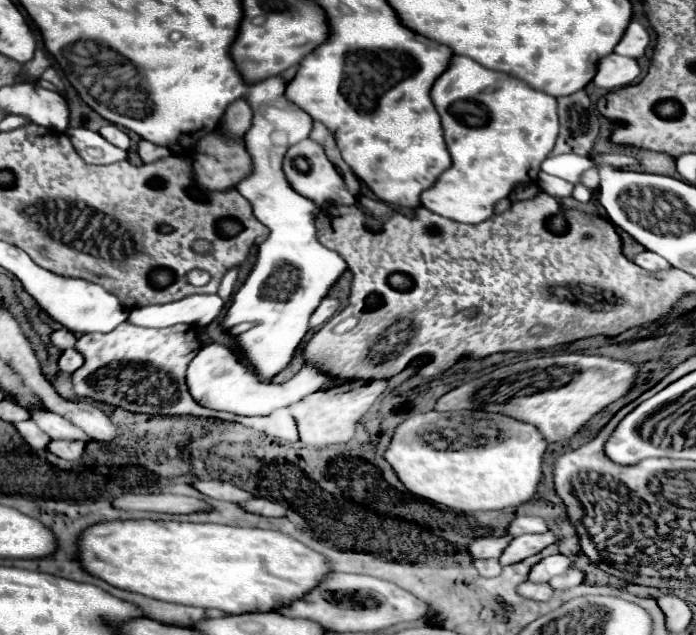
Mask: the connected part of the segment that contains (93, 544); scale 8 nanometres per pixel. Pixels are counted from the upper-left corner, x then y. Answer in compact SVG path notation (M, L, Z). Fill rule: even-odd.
M127 520L103 522L81 534L81 564L89 574L109 582L115 588L131 590L149 598L199 606L219 608L225 614L247 612L275 612L283 604L297 602L303 592L315 590L333 566L327 556L311 550L303 542L279 530L261 528L233 528L223 524L191 524L165 520Z

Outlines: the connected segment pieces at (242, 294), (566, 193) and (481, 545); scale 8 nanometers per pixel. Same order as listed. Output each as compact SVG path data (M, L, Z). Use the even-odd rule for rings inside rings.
M281 76L267 78L267 126L251 126L245 136L245 148L253 162L252 173L241 180L237 191L253 206L253 214L269 228L267 240L259 246L257 264L245 284L233 296L233 302L223 318L223 328L233 330L239 324L249 324L249 330L237 334L247 360L263 378L273 378L293 358L295 348L309 332L309 318L321 300L329 294L339 276L347 270L345 260L319 244L315 236L317 206L291 190L281 172L285 150L313 130L313 118L299 110L285 96L287 82Z
M544 172L539 173L538 181L542 191L558 199L571 196L574 188L573 184Z
M503 536L503 538L477 538L475 542L469 544L469 554L473 558L499 558L503 550L507 548L507 542L511 542L513 536Z

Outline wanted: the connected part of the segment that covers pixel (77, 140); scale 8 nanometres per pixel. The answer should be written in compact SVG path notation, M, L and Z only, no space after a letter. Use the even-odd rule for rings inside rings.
M67 128L67 136L71 138L77 154L87 164L113 164L119 160L127 160L127 152L109 144L99 132L89 128Z

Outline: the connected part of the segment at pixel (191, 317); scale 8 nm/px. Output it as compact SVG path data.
M193 294L159 306L135 308L129 312L129 322L137 326L173 326L173 324L189 324L189 326L209 326L223 310L223 300L217 294Z

